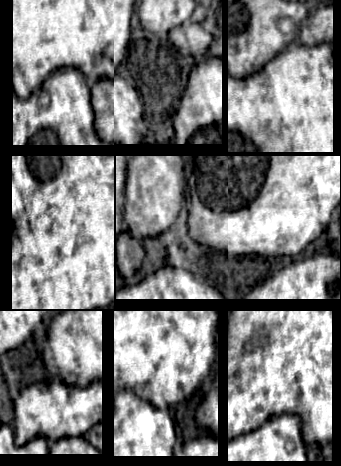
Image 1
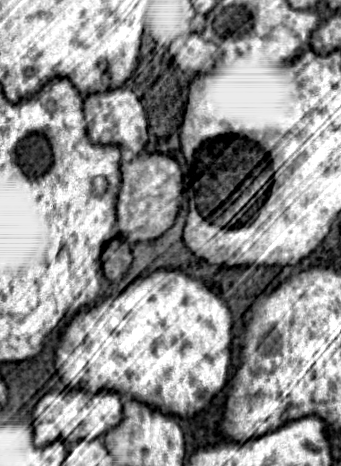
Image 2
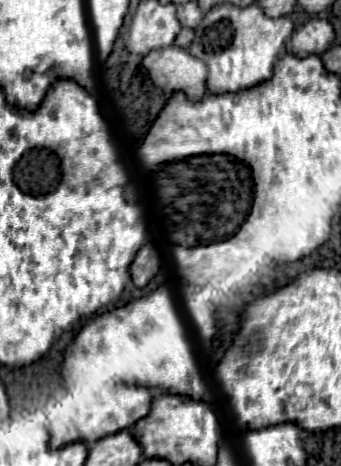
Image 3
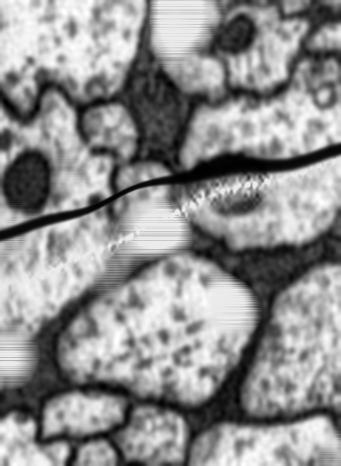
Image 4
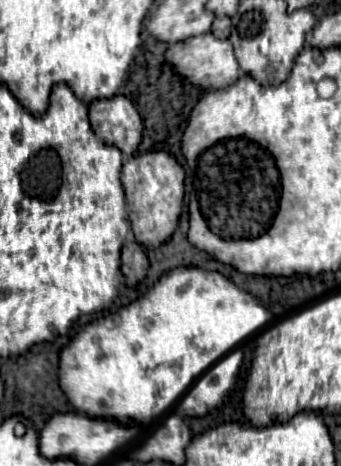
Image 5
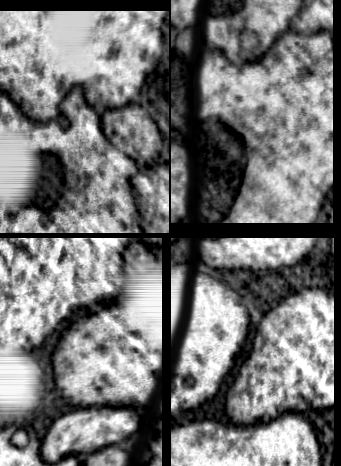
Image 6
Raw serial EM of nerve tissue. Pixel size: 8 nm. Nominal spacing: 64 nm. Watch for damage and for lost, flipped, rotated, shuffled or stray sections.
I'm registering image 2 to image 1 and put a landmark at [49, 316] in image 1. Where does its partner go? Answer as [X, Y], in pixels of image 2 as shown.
[59, 330]

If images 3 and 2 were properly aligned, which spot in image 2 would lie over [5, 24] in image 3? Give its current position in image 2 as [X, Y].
[6, 23]

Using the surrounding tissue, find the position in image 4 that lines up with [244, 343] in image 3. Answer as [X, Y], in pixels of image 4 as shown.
[268, 331]

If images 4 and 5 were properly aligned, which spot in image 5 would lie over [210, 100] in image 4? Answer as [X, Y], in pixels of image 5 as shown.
[221, 84]

